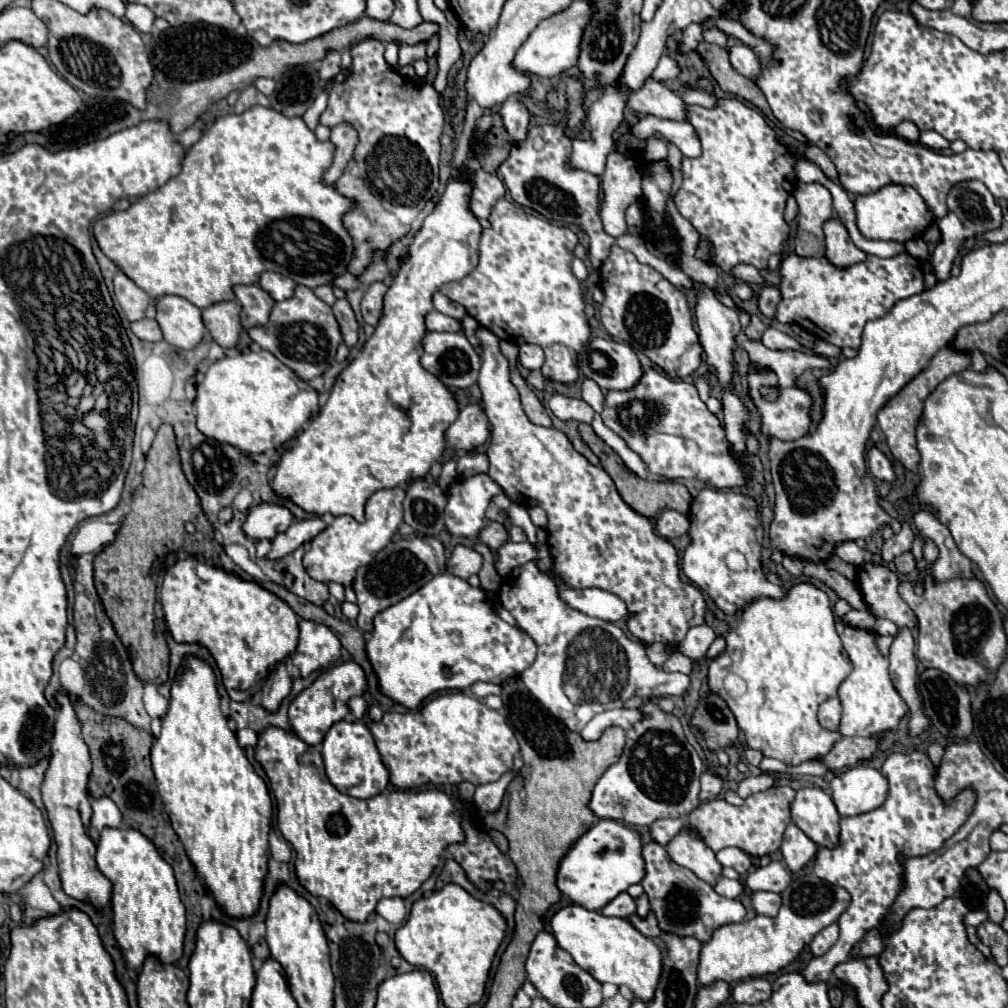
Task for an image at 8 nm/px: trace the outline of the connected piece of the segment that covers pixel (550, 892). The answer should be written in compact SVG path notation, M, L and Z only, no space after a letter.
M509 678L507 682L501 684L503 688L503 708L505 708L505 720L507 724L513 728L515 738L521 746L521 758L523 758L523 770L521 770L521 780L523 784L519 788L511 786L509 794L505 794L501 810L495 816L505 816L505 824L501 824L503 820L499 818L499 824L485 824L487 828L499 830L507 836L509 840L509 858L515 862L519 878L517 878L517 886L521 888L529 888L525 894L529 896L529 900L533 902L533 912L537 914L545 914L541 910L547 908L557 902L561 898L561 892L555 886L555 874L557 874L557 866L559 860L563 858L563 854L571 848L571 844L585 834L595 822L595 814L591 814L591 810L587 810L587 798L591 798L591 790L595 786L595 782L599 780L599 774L603 774L603 770L611 764L615 764L619 760L619 754L623 752L625 746L625 730L619 726L609 726L605 728L605 732L601 734L599 740L583 740L579 734L571 732L561 720L555 720L531 694L529 690L523 686L523 682L519 678Z

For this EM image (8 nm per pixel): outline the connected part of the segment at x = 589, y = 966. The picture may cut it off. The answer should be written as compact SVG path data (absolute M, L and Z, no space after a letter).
M571 904L555 912L551 918L551 930L557 944L573 956L573 960L587 970L599 982L611 982L617 986L629 986L639 1000L651 1000L659 982L661 950L657 944L631 926L627 918L607 918L601 912L585 910L579 904Z

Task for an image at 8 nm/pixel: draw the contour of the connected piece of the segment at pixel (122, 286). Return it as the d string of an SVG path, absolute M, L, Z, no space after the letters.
M123 272L115 274L113 286L115 286L115 298L121 304L127 320L129 322L141 320L151 298L139 286L135 286L135 282L131 282Z

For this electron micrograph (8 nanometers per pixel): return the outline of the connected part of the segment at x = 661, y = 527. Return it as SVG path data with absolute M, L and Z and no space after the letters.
M665 510L661 512L661 516L657 518L657 532L663 538L677 538L687 534L690 528L690 520L688 515L681 514L675 510Z

